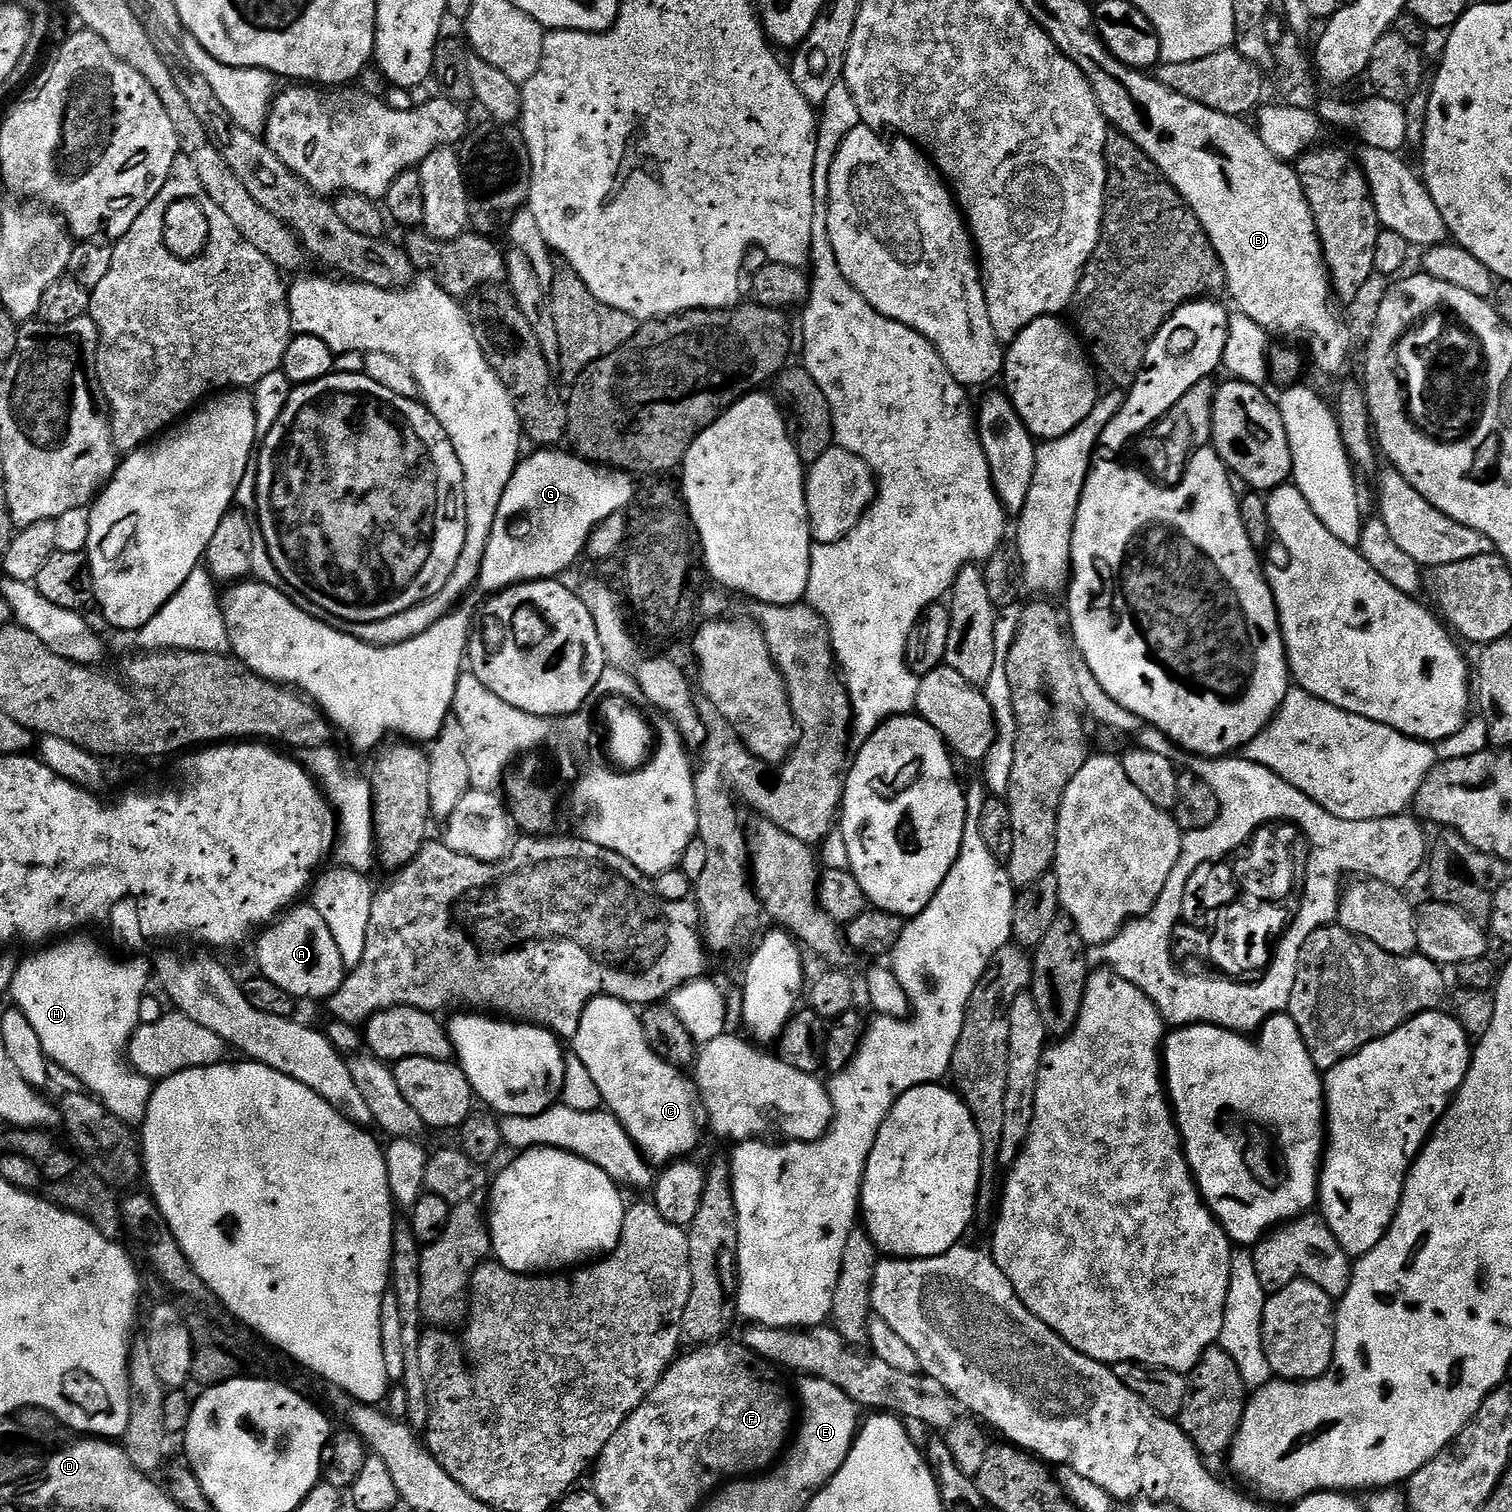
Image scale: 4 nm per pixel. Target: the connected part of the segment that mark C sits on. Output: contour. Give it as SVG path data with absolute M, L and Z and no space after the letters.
M595 996L584 1007L574 1047L574 1054L586 1066L601 1091L603 1107L624 1127L628 1137L635 1142L649 1164L667 1166L673 1160L693 1155L692 1151L700 1144L700 1124L702 1128L702 1112L698 1107L698 1093L693 1077L683 1076L671 1059L665 1058L657 1051L653 1041L649 1040L647 1032L644 1031L641 1013L633 1005L613 996Z

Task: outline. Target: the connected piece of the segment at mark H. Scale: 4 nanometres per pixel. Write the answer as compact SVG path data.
M76 938L61 939L56 942L61 944L53 943L48 946L53 948L45 947L40 950L45 952L30 957L25 964L23 961L14 974L11 999L16 999L13 1000L15 1007L26 1014L26 1018L30 1018L34 1034L38 1034L38 1042L42 1042L42 1050L51 1063L70 1070L70 1074L82 1081L85 1089L97 1100L101 1100L123 1124L143 1125L154 1084L128 1063L125 1053L132 1035L141 1025L139 1007L149 991L150 964L144 960L115 960L114 957L107 956L92 940L72 939Z

